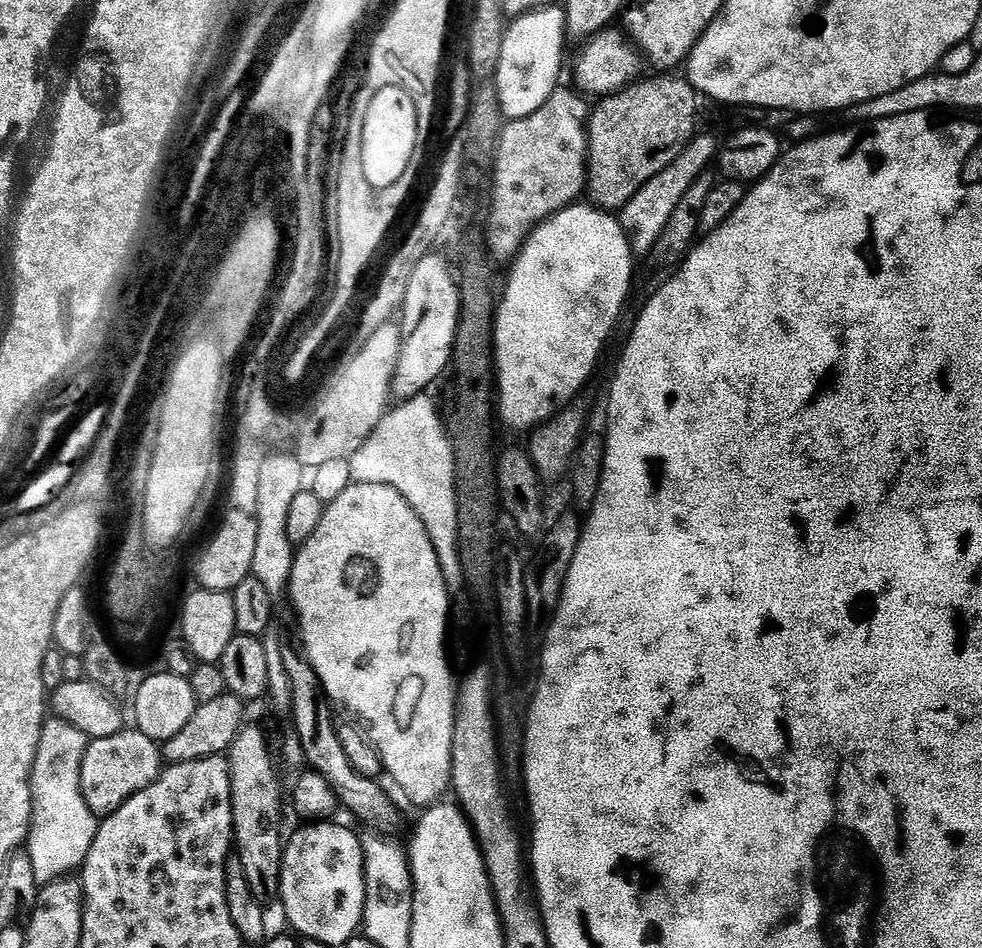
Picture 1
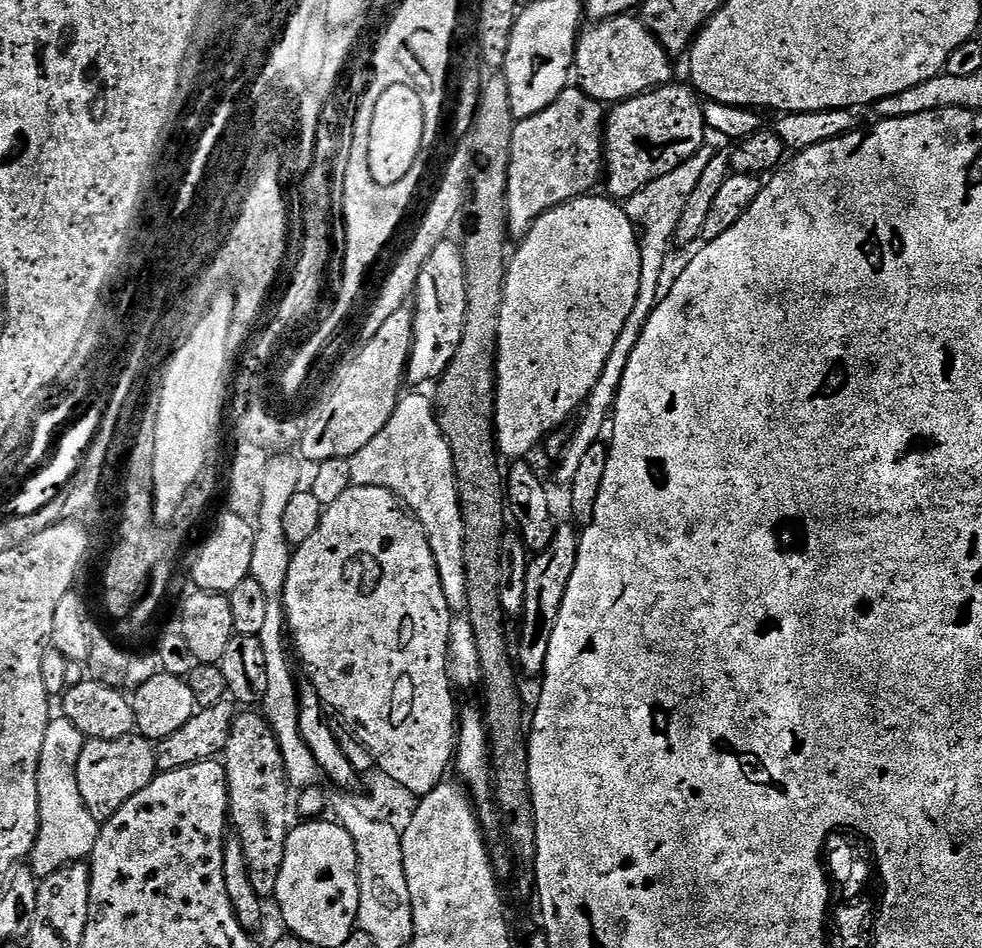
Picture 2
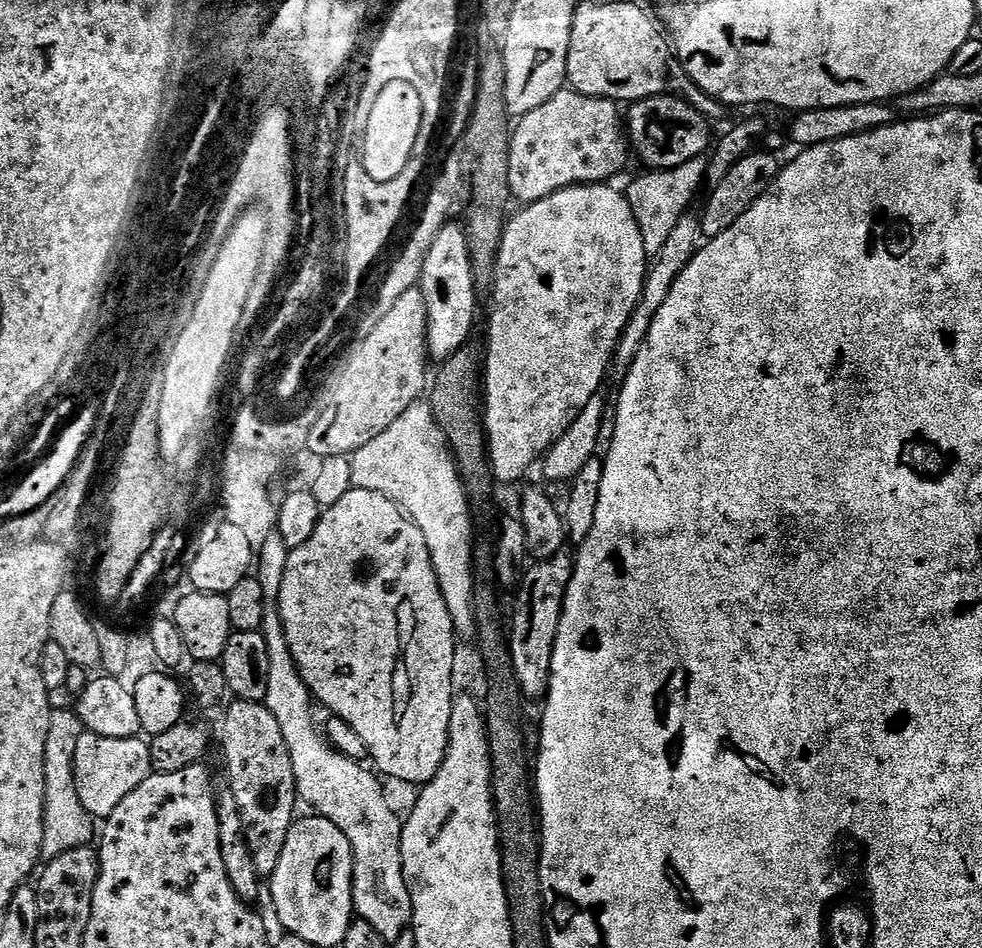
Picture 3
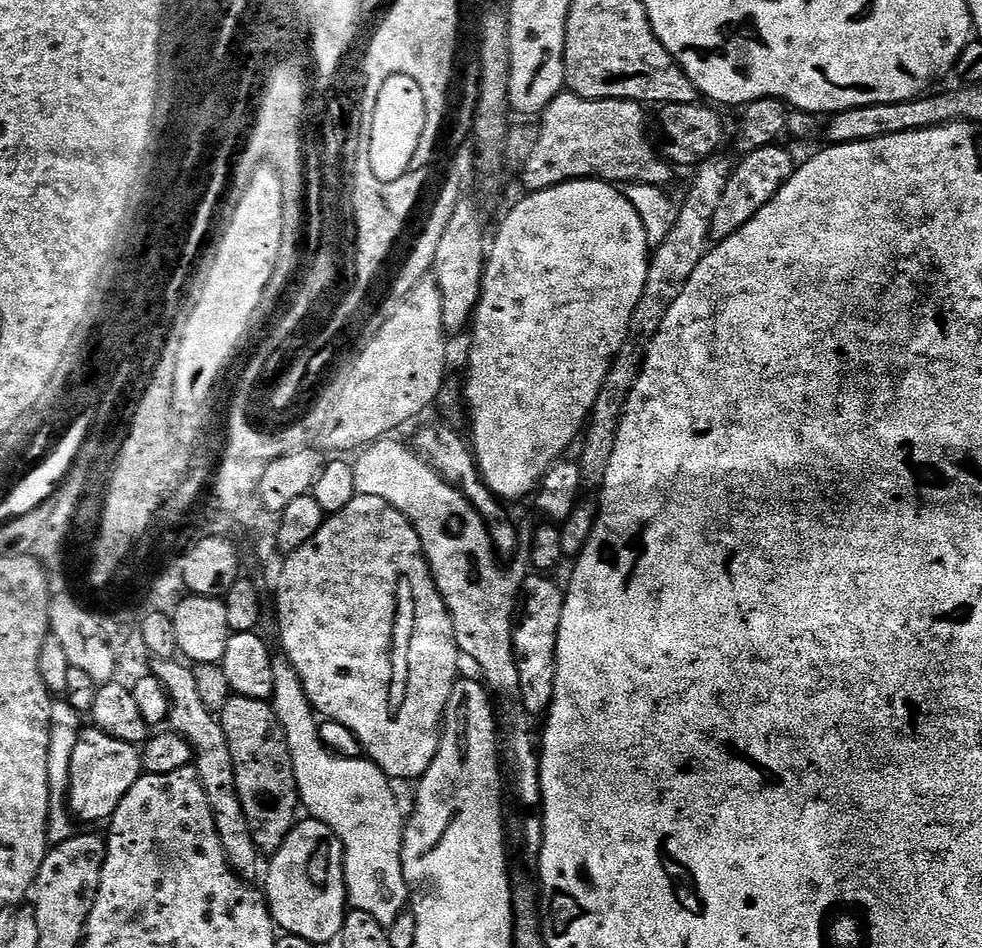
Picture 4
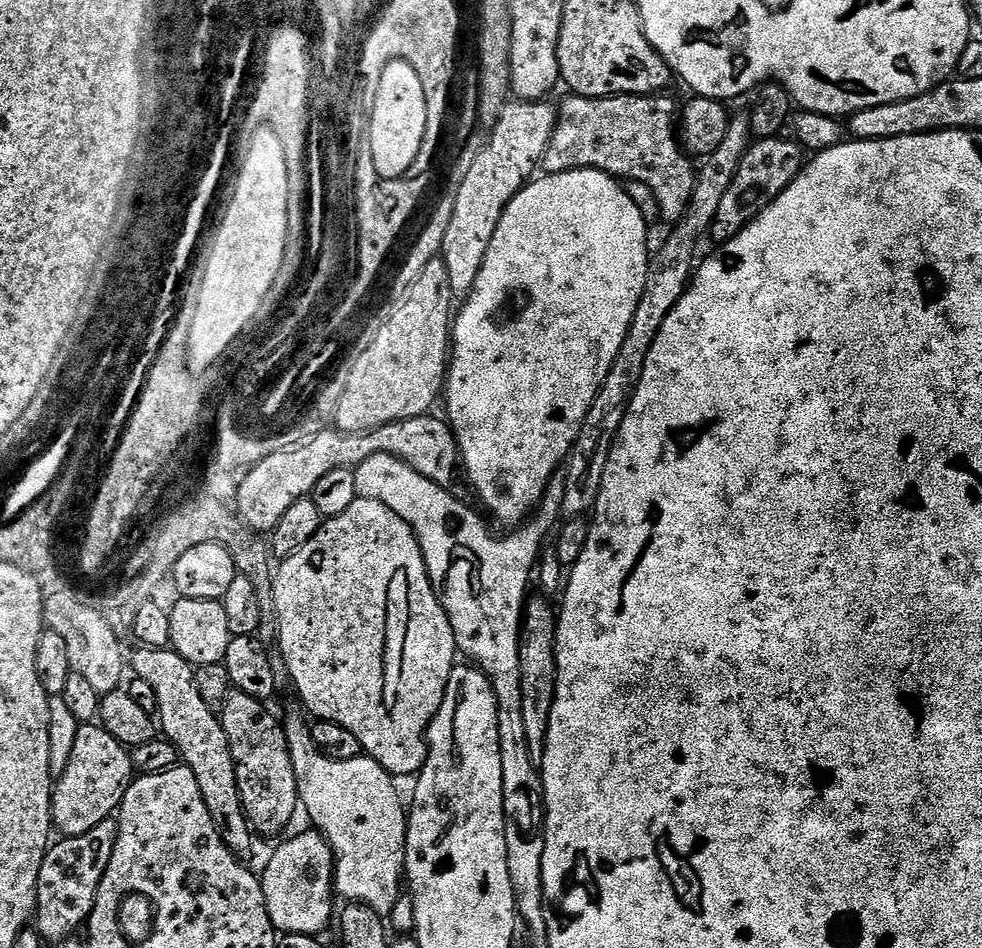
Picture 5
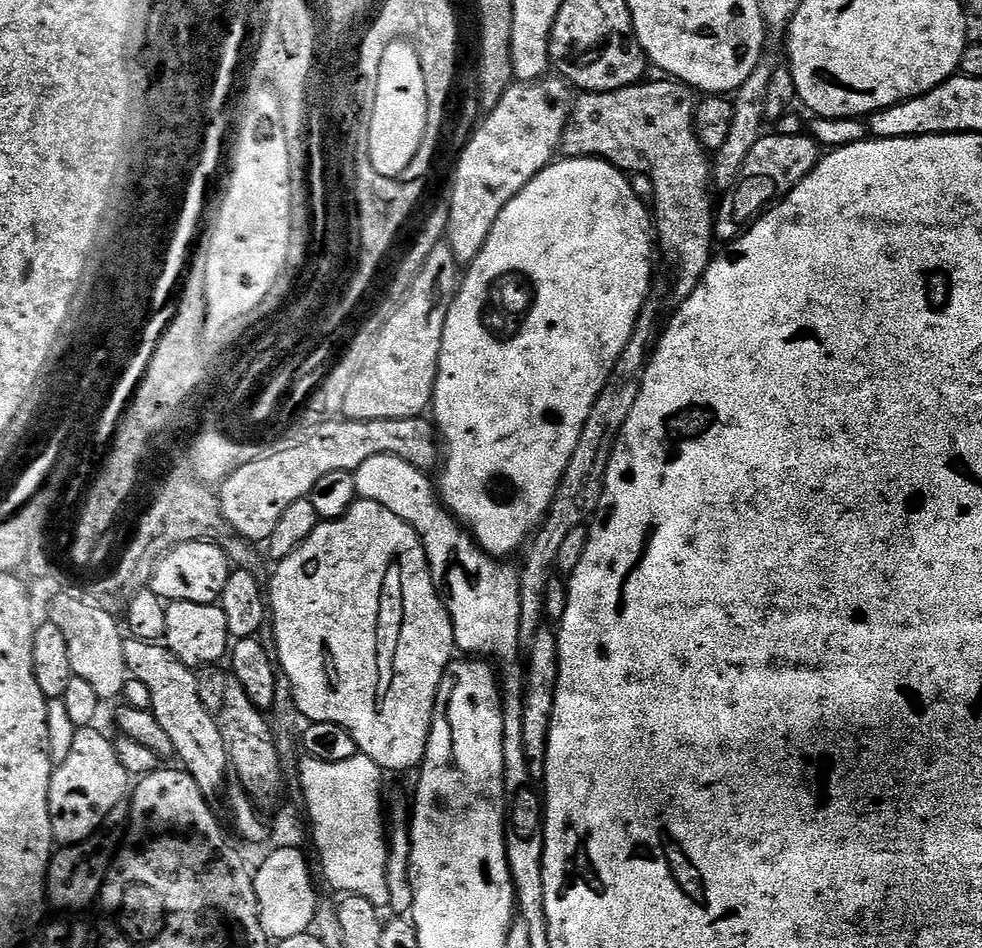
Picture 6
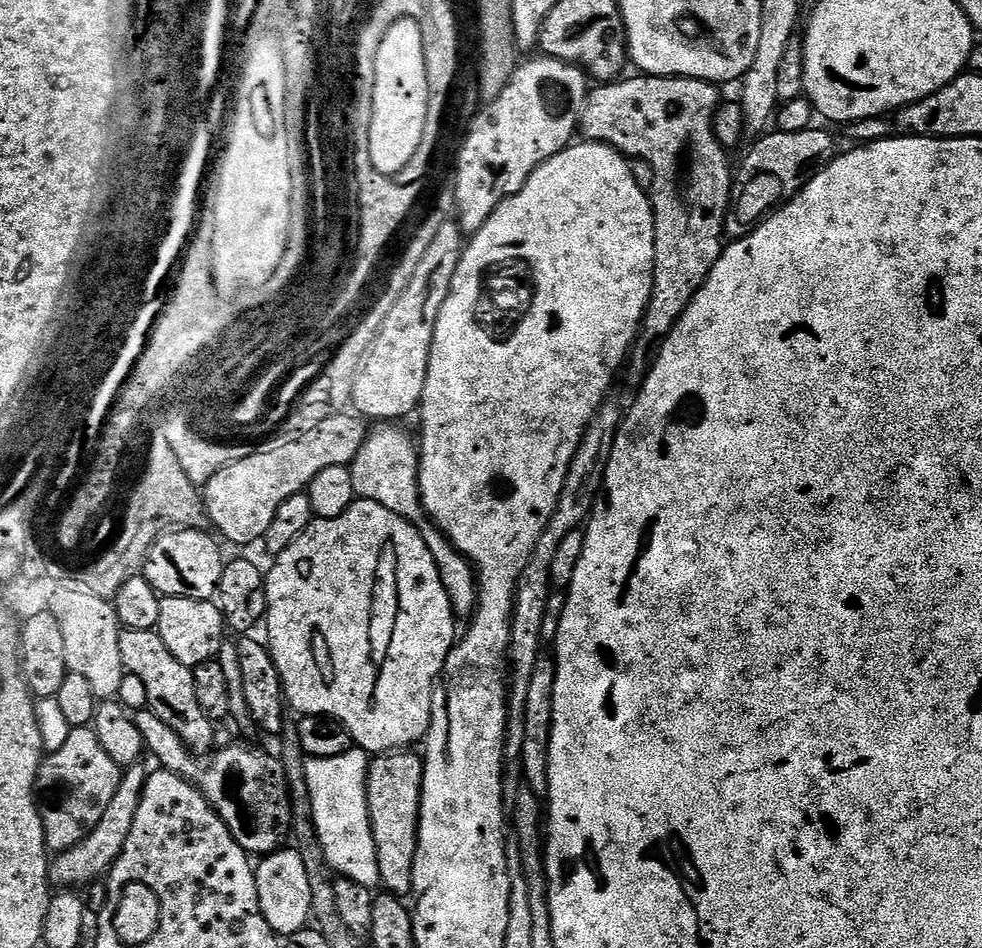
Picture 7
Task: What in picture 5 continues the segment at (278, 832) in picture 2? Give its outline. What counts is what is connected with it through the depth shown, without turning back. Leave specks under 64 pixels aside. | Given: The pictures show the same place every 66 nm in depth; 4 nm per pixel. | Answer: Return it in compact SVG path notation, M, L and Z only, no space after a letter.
M233 690L218 715L230 742L230 754L234 754L238 794L242 798L244 813L252 824L253 833L276 836L295 818L296 808L298 812L301 803L283 723L279 719L276 721L275 714L268 707L265 701L255 700L250 698L250 694Z

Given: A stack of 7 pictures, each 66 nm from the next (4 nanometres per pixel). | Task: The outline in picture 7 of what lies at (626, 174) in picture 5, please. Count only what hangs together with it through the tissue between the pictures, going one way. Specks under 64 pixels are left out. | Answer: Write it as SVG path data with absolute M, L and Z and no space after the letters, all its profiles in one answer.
M635 75L629 80L604 82L593 87L589 91L578 132L585 141L608 144L625 158L631 158L633 161L644 160L654 170L654 186L650 199L658 227L654 230L656 257L652 297L648 309L644 312L644 321L640 323L640 334L632 346L630 359L626 364L629 382L633 386L639 386L644 383L648 371L658 358L664 339L672 333L686 306L690 306L694 294L698 294L710 270L714 270L714 262L718 262L721 252L726 247L722 239L724 213L727 212L732 197L734 172L731 167L728 169L729 153L724 145L716 141L716 133L712 131L712 119L722 103L721 89L717 85L711 84L708 80L691 80L685 76Z

